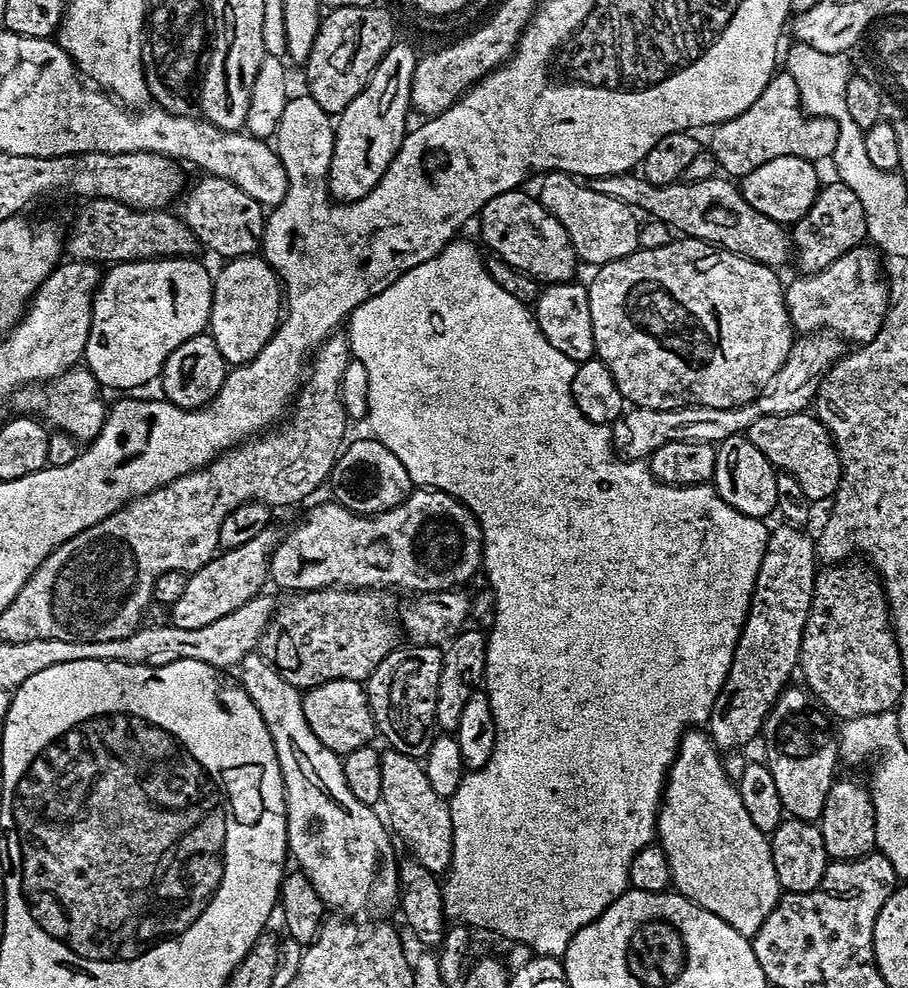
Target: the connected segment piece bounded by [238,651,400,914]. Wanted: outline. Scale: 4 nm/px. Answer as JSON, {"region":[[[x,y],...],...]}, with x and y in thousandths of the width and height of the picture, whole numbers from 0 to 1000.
{"region":[[[285,659],[275,660],[267,666],[262,673],[263,691],[268,692],[271,702],[284,715],[284,723],[289,723],[289,731],[293,731],[293,739],[297,739],[297,747],[302,751],[302,759],[306,767],[306,775],[313,788],[313,811],[317,827],[317,860],[320,869],[326,869],[325,878],[334,883],[335,888],[346,897],[350,909],[355,909],[358,920],[370,925],[396,925],[400,919],[423,919],[426,915],[435,916],[438,911],[441,894],[438,893],[438,865],[432,860],[433,847],[421,829],[420,823],[409,814],[394,812],[390,804],[385,804],[385,796],[381,796],[379,786],[379,770],[368,759],[359,759],[355,751],[350,751],[337,732],[333,723],[335,705],[331,697],[319,694],[302,673],[295,671]]]}

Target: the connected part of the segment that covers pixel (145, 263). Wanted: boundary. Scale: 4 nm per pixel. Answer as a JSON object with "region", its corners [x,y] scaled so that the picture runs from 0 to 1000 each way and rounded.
{"region":[[[206,259],[138,263],[124,266],[120,270],[123,272],[113,276],[101,304],[99,338],[90,361],[107,389],[119,394],[169,388],[181,373],[183,362],[200,346],[229,332],[236,279],[218,264]]]}

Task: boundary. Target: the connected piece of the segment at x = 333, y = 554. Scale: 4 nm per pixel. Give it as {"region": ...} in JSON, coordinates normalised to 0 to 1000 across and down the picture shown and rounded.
{"region":[[[459,493],[449,505],[424,518],[398,520],[369,508],[348,510],[330,526],[327,534],[312,539],[295,565],[298,590],[318,595],[318,600],[345,599],[351,595],[403,595],[428,597],[446,595],[449,601],[497,599],[511,593],[523,579],[528,580],[533,565],[531,536],[522,520],[507,506],[480,494]]]}

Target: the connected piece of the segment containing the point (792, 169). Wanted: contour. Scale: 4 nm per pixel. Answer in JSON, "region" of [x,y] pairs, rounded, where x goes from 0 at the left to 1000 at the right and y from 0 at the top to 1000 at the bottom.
{"region":[[[878,158],[848,160],[848,164],[839,164],[835,172],[826,172],[813,186],[817,200],[835,213],[835,217],[844,217],[844,221],[852,221],[852,225],[871,229],[884,221],[888,213],[896,204],[900,194],[905,189],[905,181],[899,175],[900,167],[892,162]]]}

